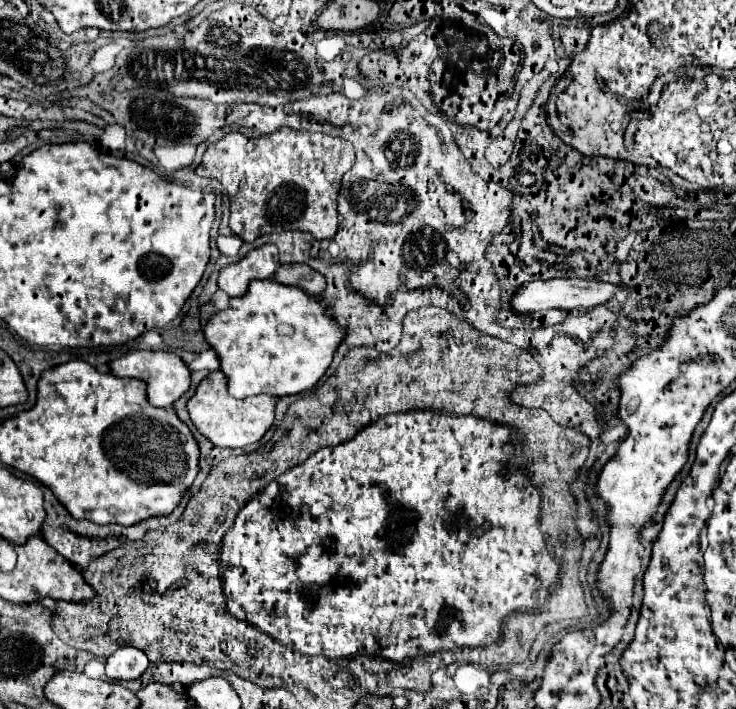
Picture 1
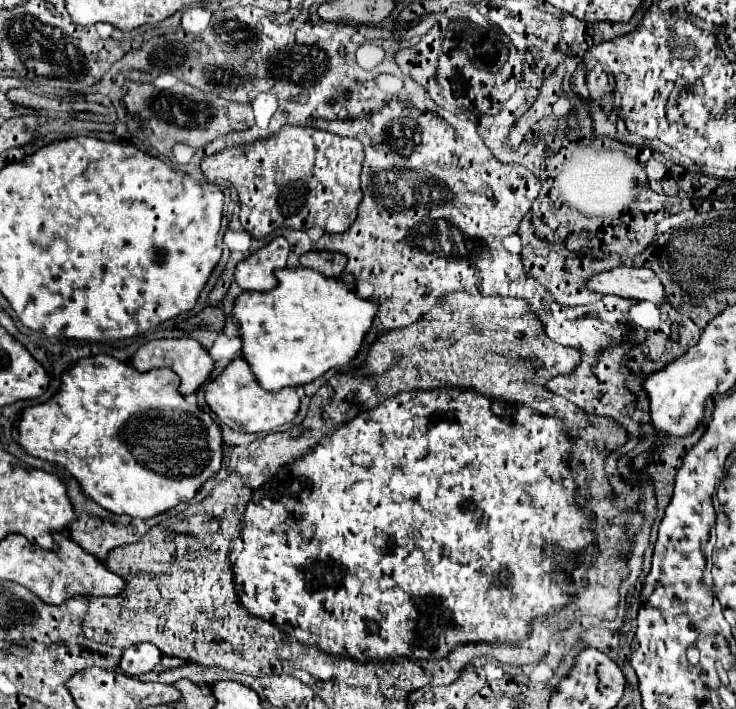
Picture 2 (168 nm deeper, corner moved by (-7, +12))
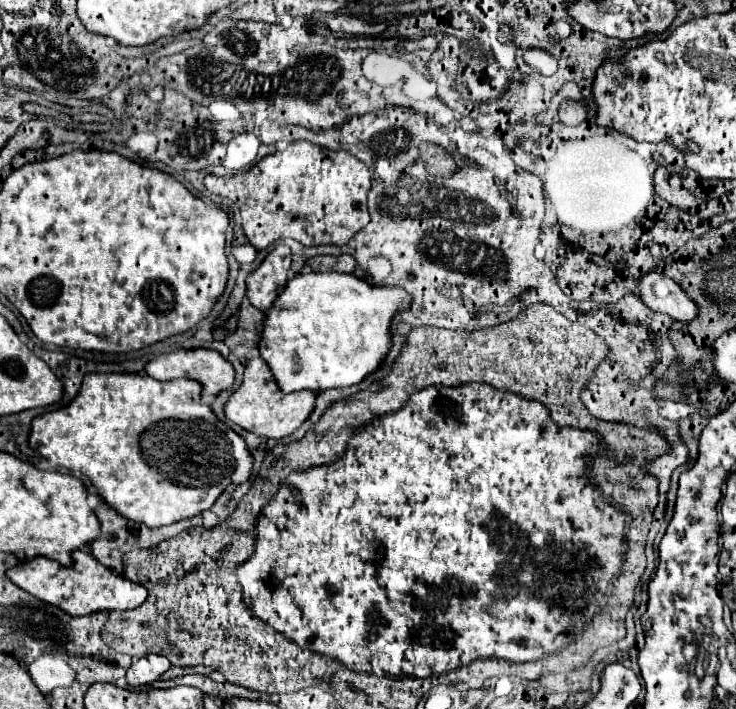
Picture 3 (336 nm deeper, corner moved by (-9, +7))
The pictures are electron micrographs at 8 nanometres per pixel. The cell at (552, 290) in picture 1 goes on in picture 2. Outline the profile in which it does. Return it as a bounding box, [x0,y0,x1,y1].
[588,266,664,304]

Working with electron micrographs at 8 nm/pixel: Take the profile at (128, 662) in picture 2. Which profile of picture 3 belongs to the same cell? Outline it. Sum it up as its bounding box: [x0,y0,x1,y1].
[126,655,170,687]

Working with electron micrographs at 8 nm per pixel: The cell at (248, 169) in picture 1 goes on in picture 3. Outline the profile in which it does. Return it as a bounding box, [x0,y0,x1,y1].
[204,141,370,251]

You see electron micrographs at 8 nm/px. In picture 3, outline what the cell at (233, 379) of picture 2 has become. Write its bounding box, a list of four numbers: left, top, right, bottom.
[226,357,316,439]

